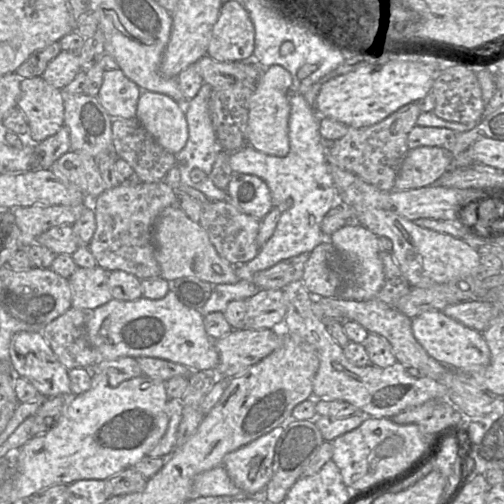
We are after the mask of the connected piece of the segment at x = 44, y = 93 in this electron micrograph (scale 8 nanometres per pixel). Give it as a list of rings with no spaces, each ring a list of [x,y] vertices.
[[[33,77],[20,80],[21,94],[17,107],[24,113],[28,125],[28,141],[39,143],[56,134],[64,125],[64,94],[47,83],[42,77]]]

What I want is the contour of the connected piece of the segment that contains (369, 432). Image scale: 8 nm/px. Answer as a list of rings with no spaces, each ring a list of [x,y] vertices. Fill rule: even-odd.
[[[366,417],[358,428],[331,442],[333,446],[331,460],[339,468],[343,483],[352,492],[359,491],[410,469],[428,453],[438,435],[438,432],[426,434],[416,424],[400,425],[390,418]]]

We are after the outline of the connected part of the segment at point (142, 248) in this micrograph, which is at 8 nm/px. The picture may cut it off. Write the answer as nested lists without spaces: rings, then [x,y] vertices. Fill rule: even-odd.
[[[164,180],[154,183],[139,182],[134,186],[119,184],[116,187],[105,189],[94,200],[88,201],[95,213],[96,230],[87,247],[97,261],[97,265],[107,272],[122,270],[131,273],[140,280],[160,277],[160,266],[154,255],[153,226],[165,208],[178,205],[176,190]]]

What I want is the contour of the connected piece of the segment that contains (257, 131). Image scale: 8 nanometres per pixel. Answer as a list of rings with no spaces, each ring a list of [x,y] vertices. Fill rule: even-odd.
[[[279,65],[265,70],[256,90],[249,99],[247,144],[255,150],[271,156],[285,157],[289,150],[288,119],[290,116],[291,74]]]

